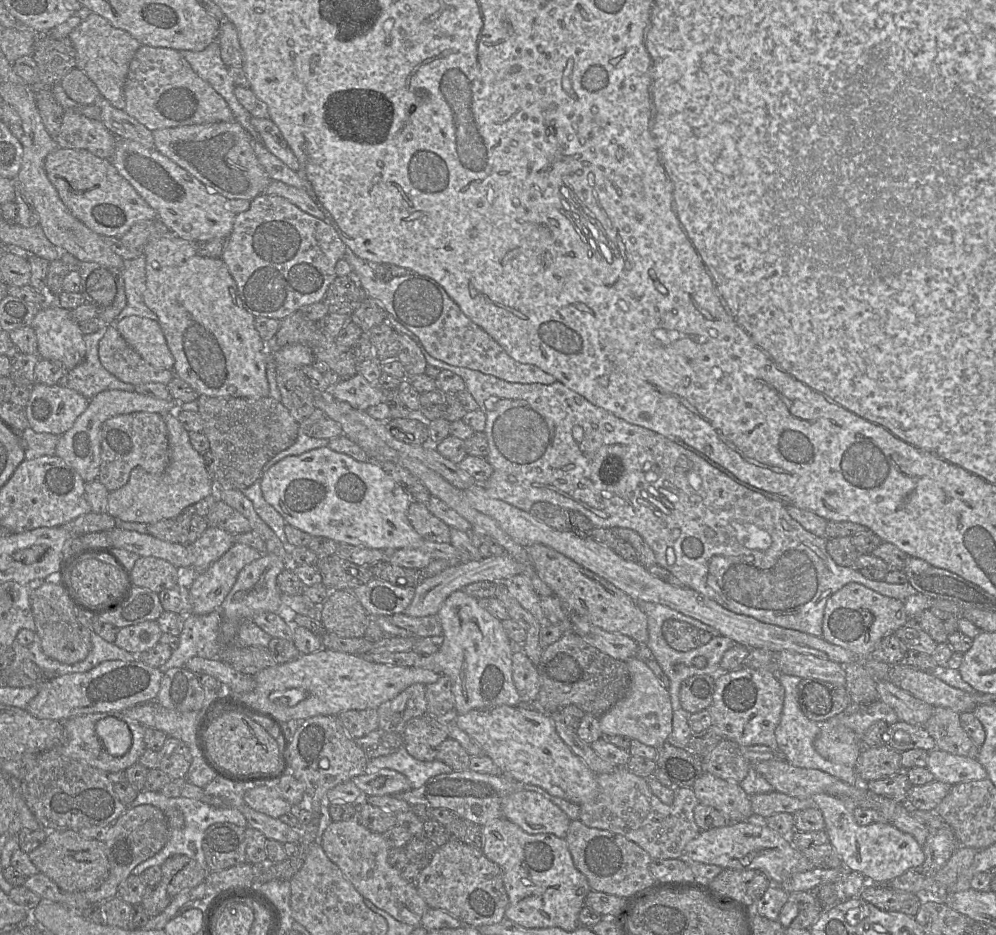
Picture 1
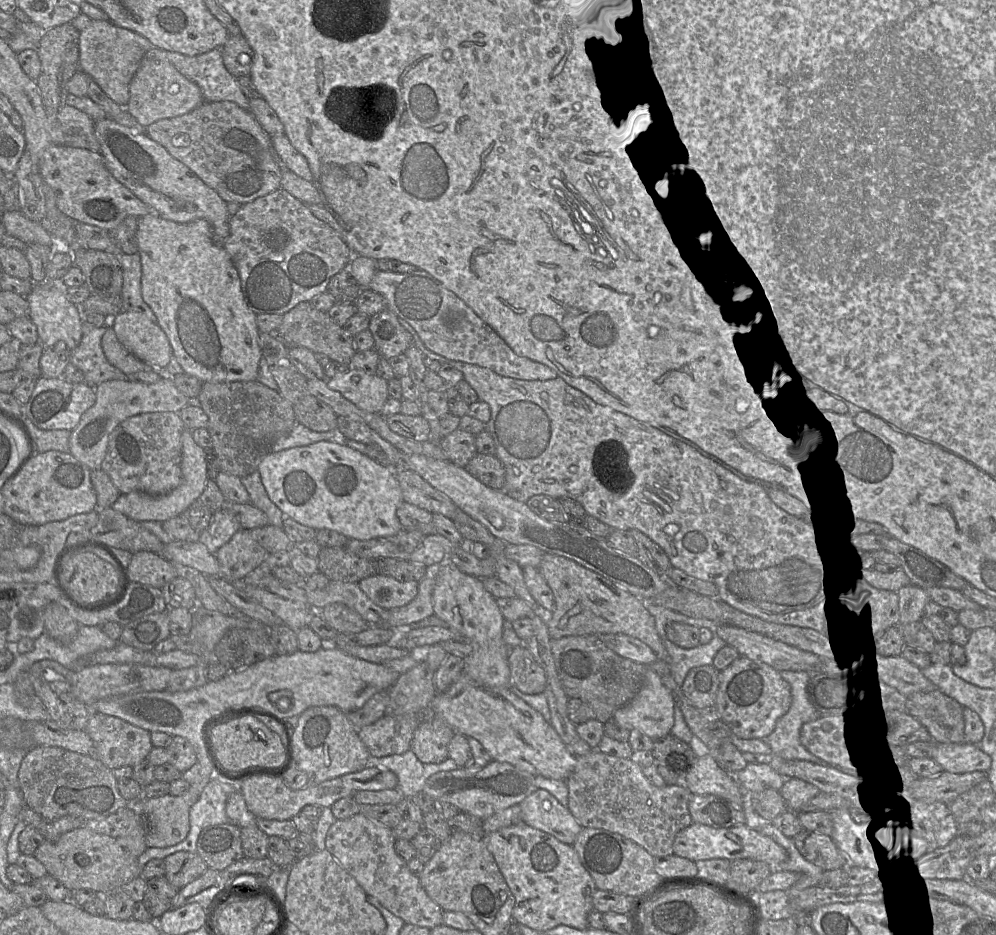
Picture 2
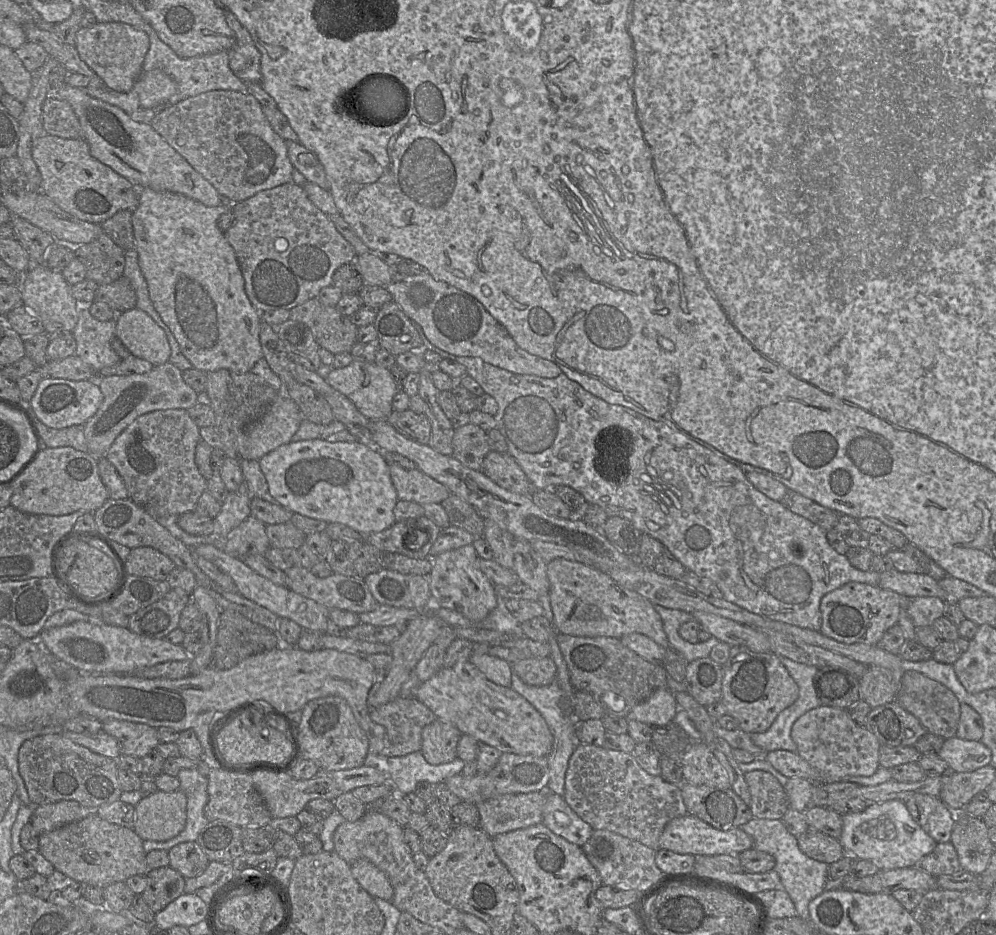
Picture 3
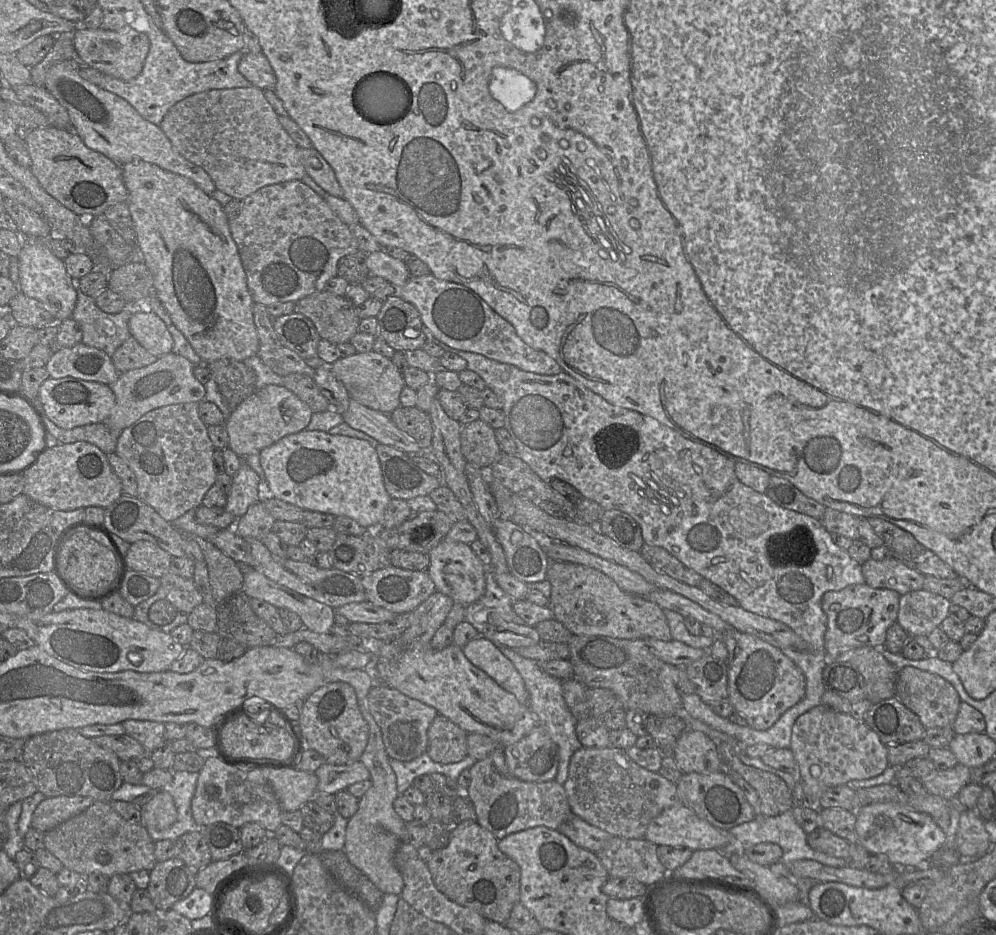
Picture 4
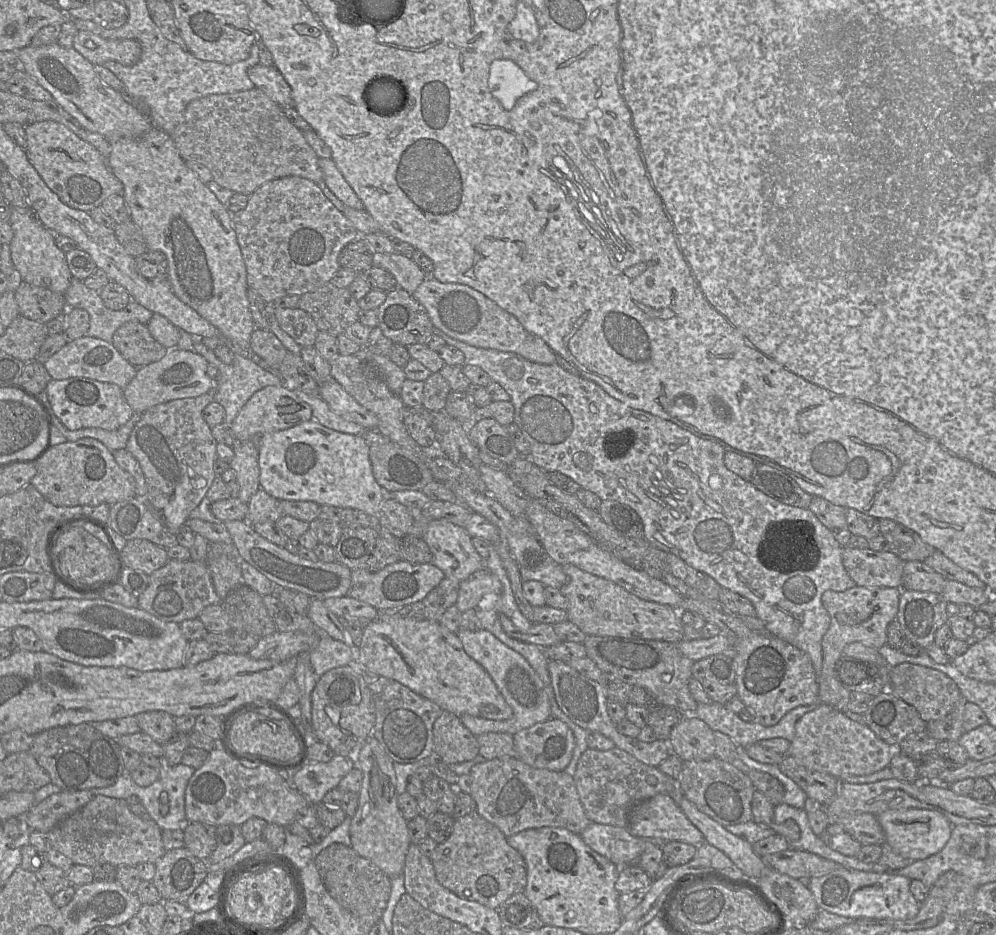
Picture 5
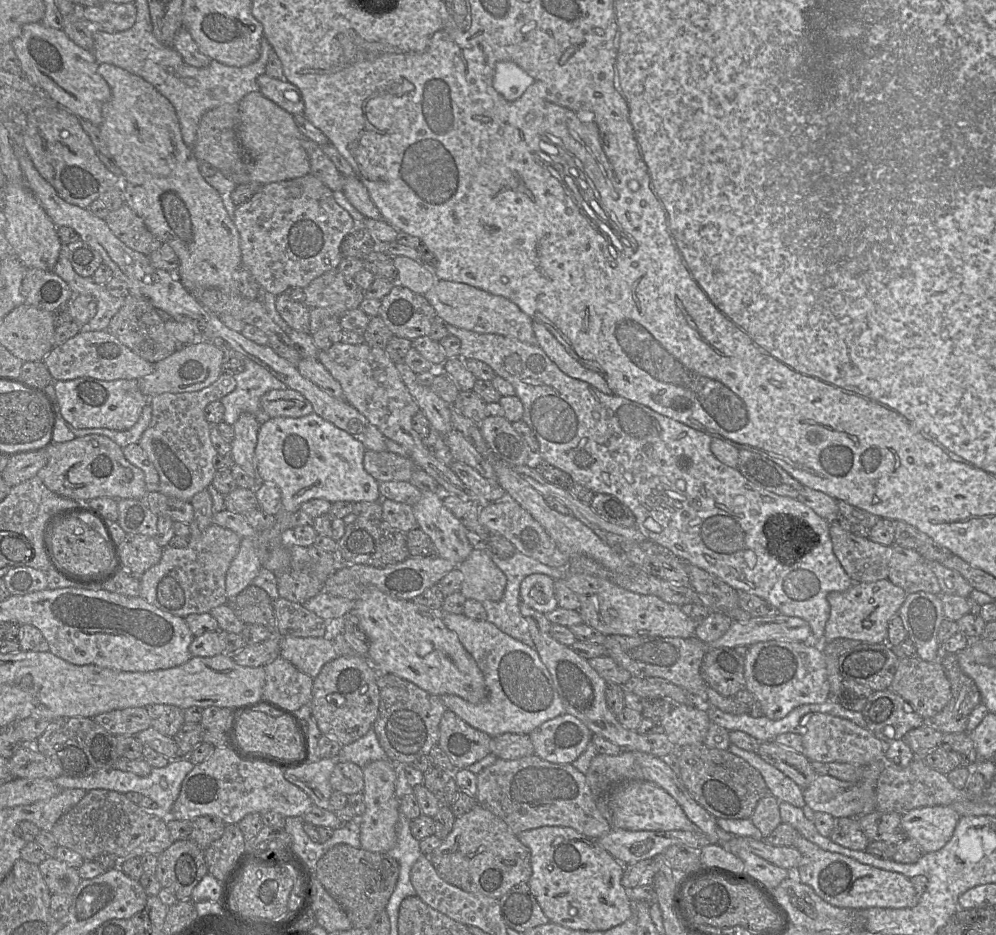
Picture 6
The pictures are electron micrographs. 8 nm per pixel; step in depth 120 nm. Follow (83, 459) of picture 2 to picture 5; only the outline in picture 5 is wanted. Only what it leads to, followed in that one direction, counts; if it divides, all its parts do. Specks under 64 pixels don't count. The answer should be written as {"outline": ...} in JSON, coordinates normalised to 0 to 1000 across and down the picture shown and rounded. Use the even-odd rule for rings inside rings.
{"outline":[[[170,373],[160,386],[139,394],[136,403],[123,416],[124,425],[135,443],[144,443],[150,436],[177,427],[201,424],[215,415],[207,400],[209,387],[199,378]]]}

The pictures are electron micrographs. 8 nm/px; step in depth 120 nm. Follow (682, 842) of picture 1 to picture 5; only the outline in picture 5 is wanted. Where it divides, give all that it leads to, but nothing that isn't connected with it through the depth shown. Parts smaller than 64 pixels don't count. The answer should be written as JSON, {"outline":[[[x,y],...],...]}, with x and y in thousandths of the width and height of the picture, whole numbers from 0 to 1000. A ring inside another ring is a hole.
{"outline":[[[620,799],[610,803],[590,800],[583,807],[575,832],[590,876],[624,886],[630,886],[632,870],[640,860],[660,849],[674,848],[675,837],[680,836]]]}

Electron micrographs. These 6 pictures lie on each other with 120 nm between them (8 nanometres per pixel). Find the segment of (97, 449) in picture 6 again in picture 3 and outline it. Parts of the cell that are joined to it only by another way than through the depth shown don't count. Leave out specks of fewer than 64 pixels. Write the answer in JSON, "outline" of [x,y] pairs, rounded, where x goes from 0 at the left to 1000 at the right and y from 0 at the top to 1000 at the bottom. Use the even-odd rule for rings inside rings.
{"outline":[[[72,478],[45,479],[10,516],[10,540],[37,551],[68,551],[75,547],[95,548],[109,528],[101,514],[98,492]]]}

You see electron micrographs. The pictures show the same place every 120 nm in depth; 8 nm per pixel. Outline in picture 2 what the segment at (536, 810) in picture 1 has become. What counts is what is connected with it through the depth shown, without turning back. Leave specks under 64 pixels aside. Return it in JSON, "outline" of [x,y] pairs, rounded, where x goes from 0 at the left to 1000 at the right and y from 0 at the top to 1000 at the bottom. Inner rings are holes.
{"outline":[[[538,845],[522,860],[523,879],[575,904],[584,884],[550,846]]]}

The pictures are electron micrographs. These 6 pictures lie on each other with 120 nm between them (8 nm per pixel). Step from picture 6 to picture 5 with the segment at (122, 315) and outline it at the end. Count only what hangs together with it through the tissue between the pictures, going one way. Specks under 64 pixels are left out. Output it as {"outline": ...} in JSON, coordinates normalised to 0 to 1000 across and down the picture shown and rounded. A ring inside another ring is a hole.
{"outline":[[[135,343],[115,354],[112,368],[137,394],[162,385],[170,374],[153,360],[147,347]]]}

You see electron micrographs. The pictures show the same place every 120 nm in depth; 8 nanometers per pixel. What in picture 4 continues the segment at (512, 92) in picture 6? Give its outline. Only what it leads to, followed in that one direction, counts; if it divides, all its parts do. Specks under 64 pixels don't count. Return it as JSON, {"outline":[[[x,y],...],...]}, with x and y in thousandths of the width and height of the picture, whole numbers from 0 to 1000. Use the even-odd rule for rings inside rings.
{"outline":[[[498,72],[493,78],[494,99],[502,111],[510,118],[520,118],[535,105],[535,86],[523,77],[510,73]]]}

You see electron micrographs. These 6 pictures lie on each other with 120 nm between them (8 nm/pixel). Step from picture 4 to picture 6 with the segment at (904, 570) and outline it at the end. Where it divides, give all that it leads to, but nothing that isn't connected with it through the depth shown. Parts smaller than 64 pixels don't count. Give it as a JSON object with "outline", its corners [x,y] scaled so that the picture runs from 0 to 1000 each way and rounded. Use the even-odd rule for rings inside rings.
{"outline":[[[833,559],[836,590],[857,624],[892,618],[893,585],[858,573]]]}

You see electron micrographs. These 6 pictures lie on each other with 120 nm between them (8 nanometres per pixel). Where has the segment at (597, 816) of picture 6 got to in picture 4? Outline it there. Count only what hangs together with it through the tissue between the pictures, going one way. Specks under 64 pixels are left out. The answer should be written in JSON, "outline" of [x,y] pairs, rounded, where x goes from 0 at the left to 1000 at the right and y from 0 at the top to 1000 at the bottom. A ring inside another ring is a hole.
{"outline":[[[504,800],[479,814],[472,821],[472,830],[471,842],[466,848],[476,861],[480,881],[493,890],[499,898],[539,883],[559,888],[575,871],[565,840],[559,837],[557,833],[549,836],[527,836],[517,832],[510,824]]]}

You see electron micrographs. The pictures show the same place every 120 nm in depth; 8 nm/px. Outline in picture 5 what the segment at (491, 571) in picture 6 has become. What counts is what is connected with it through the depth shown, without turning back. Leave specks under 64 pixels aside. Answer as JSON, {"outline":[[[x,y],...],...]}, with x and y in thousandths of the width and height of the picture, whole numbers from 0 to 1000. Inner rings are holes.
{"outline":[[[485,606],[462,624],[457,647],[466,656],[471,651],[476,651],[486,635],[503,636],[504,632],[505,627],[501,618]]]}

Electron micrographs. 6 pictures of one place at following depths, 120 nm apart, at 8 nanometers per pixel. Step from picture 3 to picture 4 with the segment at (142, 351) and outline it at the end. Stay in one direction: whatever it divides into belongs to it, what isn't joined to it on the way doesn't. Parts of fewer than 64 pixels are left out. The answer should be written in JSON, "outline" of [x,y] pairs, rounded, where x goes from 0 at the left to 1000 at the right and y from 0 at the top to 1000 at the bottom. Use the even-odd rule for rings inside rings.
{"outline":[[[155,334],[135,335],[129,350],[132,359],[150,378],[161,382],[174,376],[174,360],[164,342]]]}

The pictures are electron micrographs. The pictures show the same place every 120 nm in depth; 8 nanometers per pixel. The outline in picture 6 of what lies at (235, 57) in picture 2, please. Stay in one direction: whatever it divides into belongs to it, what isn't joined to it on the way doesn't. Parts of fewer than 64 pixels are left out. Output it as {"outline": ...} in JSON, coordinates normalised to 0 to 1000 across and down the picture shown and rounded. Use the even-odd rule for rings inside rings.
{"outline":[[[267,78],[259,82],[260,97],[270,107],[292,121],[305,121],[305,106],[298,92],[284,84],[277,84]]]}

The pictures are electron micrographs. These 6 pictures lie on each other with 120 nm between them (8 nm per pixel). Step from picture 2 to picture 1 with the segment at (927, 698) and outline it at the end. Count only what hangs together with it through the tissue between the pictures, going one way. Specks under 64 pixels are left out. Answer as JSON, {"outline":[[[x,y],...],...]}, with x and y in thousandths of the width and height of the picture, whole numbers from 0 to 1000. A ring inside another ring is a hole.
{"outline":[[[938,756],[929,779],[942,801],[955,806],[982,812],[983,799],[967,780],[964,764],[948,756]]]}

